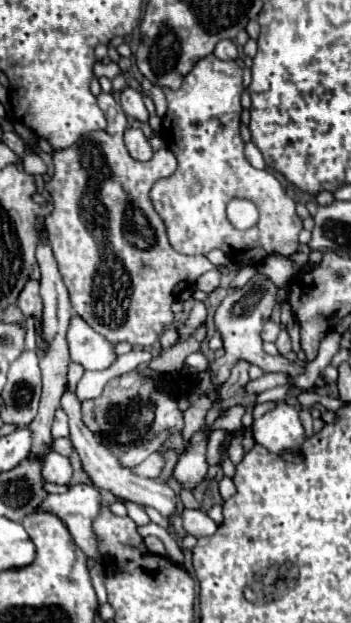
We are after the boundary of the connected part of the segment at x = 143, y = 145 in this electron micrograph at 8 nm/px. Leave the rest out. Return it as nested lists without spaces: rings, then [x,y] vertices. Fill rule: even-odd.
[[[127,128],[125,130],[125,146],[135,160],[145,162],[145,160],[151,160],[151,156],[153,156],[153,150],[151,150],[149,142],[139,128]]]

